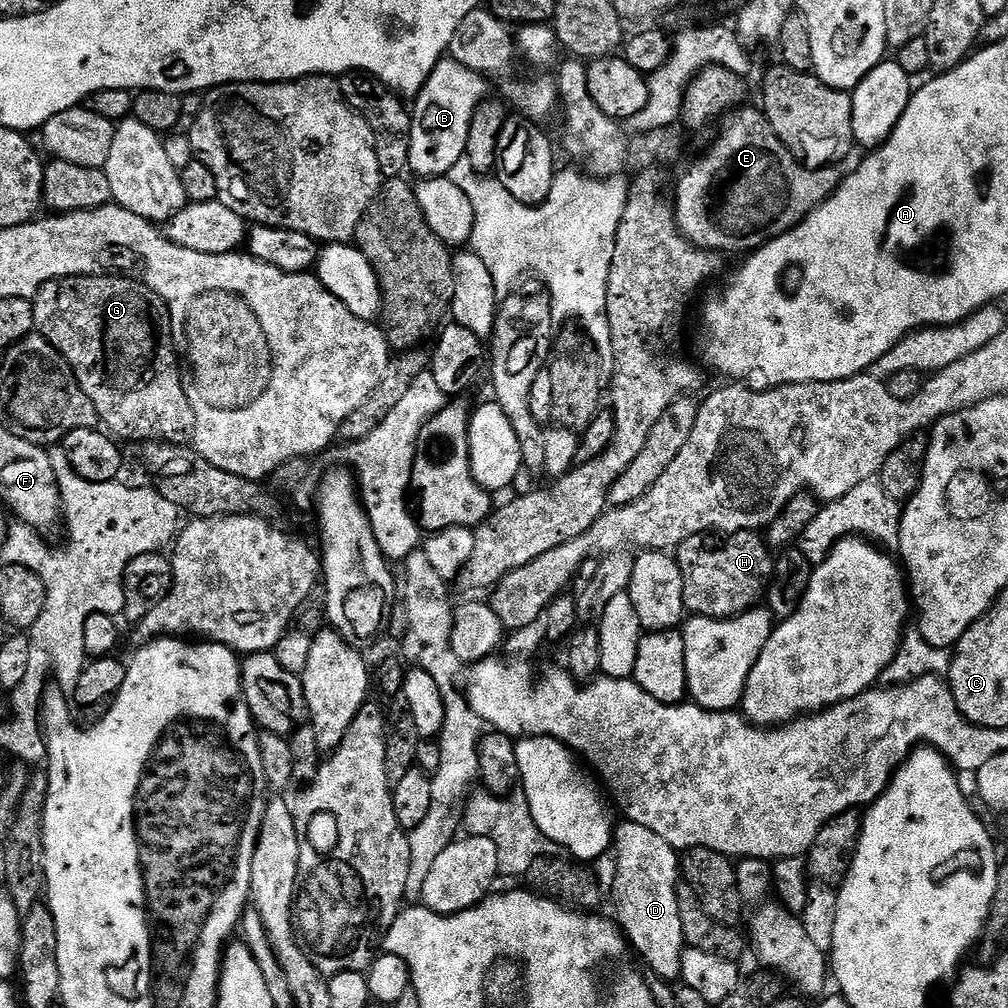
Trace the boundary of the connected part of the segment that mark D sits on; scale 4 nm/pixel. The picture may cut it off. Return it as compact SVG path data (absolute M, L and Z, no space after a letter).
M629 820L622 822L614 830L616 881L612 884L612 900L616 903L615 923L622 929L635 955L639 959L641 956L659 979L679 981L686 949L676 893L682 876L681 857L677 849L654 834L654 830Z

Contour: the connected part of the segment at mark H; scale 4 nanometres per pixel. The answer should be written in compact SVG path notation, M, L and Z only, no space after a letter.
M759 531L701 534L686 538L686 542L682 542L679 548L675 549L674 555L682 570L684 611L694 616L709 616L715 620L730 620L733 616L741 616L765 599L768 584L772 581L774 552Z

